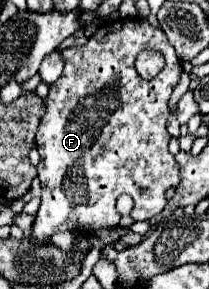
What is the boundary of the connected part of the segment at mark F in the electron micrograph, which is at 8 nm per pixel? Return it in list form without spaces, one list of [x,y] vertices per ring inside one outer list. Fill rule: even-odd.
[[[116,19],[116,21],[106,21],[102,23],[96,33],[88,39],[86,45],[82,47],[70,47],[70,49],[62,49],[62,59],[64,59],[64,71],[62,71],[62,77],[50,85],[50,93],[48,97],[44,99],[46,103],[46,109],[44,109],[44,117],[40,119],[40,125],[38,125],[38,131],[36,131],[36,143],[38,143],[38,151],[40,151],[40,163],[38,163],[38,177],[40,177],[40,183],[42,183],[42,203],[40,203],[40,209],[36,213],[36,219],[34,219],[34,225],[32,225],[32,235],[30,239],[36,241],[36,243],[50,243],[50,237],[54,233],[60,233],[60,231],[86,231],[86,233],[94,233],[94,231],[100,231],[100,229],[112,229],[112,227],[118,227],[118,221],[120,221],[120,213],[116,211],[116,199],[122,195],[122,193],[128,193],[132,199],[134,199],[134,209],[132,209],[132,219],[134,221],[146,221],[146,219],[152,219],[154,215],[158,215],[164,205],[166,205],[166,191],[170,187],[176,187],[178,185],[178,163],[174,159],[174,155],[168,151],[168,141],[170,141],[170,133],[166,131],[166,121],[168,121],[168,115],[170,115],[170,109],[168,109],[168,101],[170,101],[170,95],[172,95],[172,89],[174,85],[178,83],[178,75],[182,71],[182,63],[180,59],[176,57],[176,51],[174,47],[170,47],[170,41],[166,39],[166,35],[160,31],[160,29],[154,29],[148,21],[144,19]],[[144,49],[156,49],[158,53],[162,53],[164,57],[164,69],[154,77],[154,79],[142,79],[134,67],[134,59],[138,57],[140,51]]]

